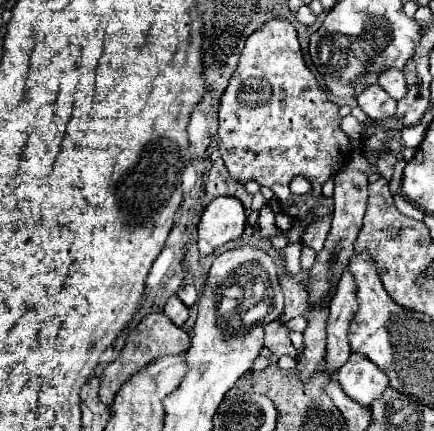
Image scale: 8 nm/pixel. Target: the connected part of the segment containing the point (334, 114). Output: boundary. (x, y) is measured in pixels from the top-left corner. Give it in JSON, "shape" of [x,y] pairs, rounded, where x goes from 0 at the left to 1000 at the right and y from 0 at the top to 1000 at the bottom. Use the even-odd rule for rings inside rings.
{"shape":[[[654,42],[618,46],[599,70],[571,84],[571,97],[558,116],[544,172],[525,195],[502,260],[502,316],[507,316],[507,357],[530,408],[548,422],[590,418],[599,432],[618,432],[631,455],[645,464],[650,487],[682,483],[682,510],[696,510],[714,487],[728,501],[765,497],[765,459],[742,455],[742,432],[765,413],[806,367],[806,325],[779,297],[783,288],[783,246],[770,241],[751,209],[733,195],[724,172],[710,162],[691,102],[682,88],[682,65]],[[677,408],[705,408],[719,422],[719,445],[682,455],[664,441],[664,427]]]}

